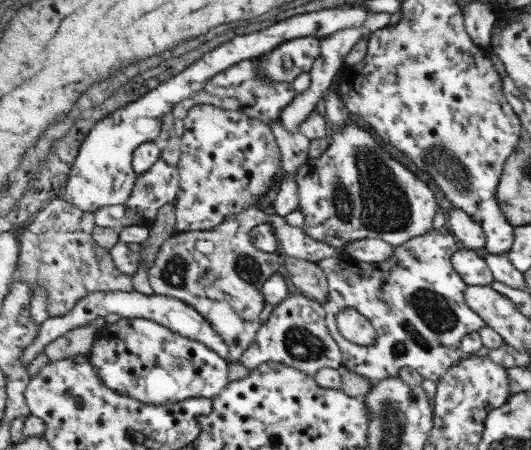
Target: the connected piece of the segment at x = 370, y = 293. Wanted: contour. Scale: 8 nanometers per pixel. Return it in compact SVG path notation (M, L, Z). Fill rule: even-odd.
M432 229L428 234L394 246L393 258L381 263L367 263L359 258L343 253L340 258L329 257L318 264L325 270L330 287L330 300L324 304L326 320L333 338L340 345L344 356L343 370L355 371L357 375L371 381L397 376L403 367L413 367L425 379L438 383L455 366L465 353L461 350L463 339L474 332L479 332L488 324L477 312L469 307L464 298L468 284L453 266L453 257L461 248L460 240L451 229ZM351 308L363 313L377 329L377 341L373 345L357 345L347 340L339 331L337 315Z

